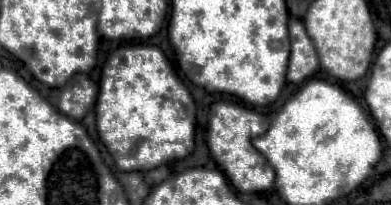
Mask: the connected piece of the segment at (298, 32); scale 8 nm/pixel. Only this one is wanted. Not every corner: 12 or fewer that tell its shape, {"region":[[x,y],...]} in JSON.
{"region":[[289,20],[287,80],[317,72],[319,58],[301,20]]}

